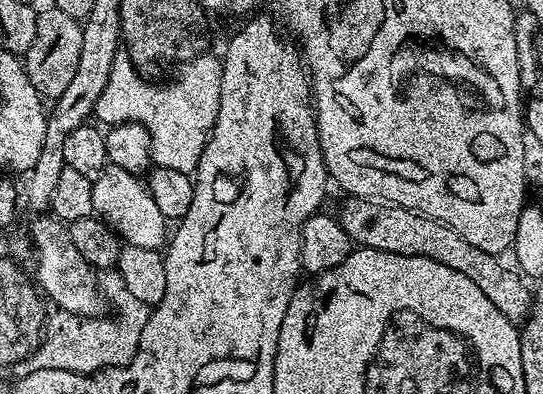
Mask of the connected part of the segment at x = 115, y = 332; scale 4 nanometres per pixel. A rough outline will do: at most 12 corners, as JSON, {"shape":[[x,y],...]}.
{"shape":[[116,270],[98,278],[114,318],[59,308],[22,363],[92,374],[125,366],[151,309]]}

